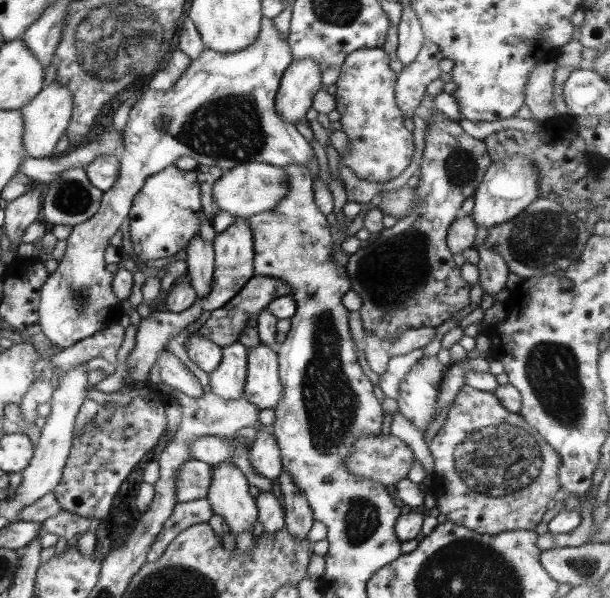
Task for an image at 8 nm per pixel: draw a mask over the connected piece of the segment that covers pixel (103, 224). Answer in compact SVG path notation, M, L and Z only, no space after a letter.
M262 17L256 38L241 51L225 53L216 52L210 50L208 47L204 47L202 52L199 52L199 55L188 63L188 66L182 71L182 74L180 74L168 90L157 91L146 88L140 93L140 97L133 104L132 109L130 109L130 113L128 113L128 121L126 122L126 126L124 126L124 130L122 130L122 152L117 156L119 172L118 177L116 178L116 183L112 186L112 188L103 193L102 200L100 200L99 207L95 210L95 213L92 214L88 220L75 224L72 227L68 238L65 239L66 248L62 259L58 262L56 270L48 275L45 283L41 286L39 305L37 308L38 324L40 325L42 334L53 344L53 346L61 346L62 348L72 346L72 344L76 344L78 340L88 338L88 336L92 336L95 332L104 330L104 328L108 328L108 326L118 323L118 320L120 320L120 314L122 312L120 310L119 300L112 292L110 283L112 280L112 274L105 270L103 254L105 248L110 245L110 237L116 232L116 230L118 230L118 226L122 224L122 220L128 216L128 213L130 212L129 208L132 206L134 196L136 196L136 194L142 189L142 186L148 177L157 174L162 171L163 168L172 165L176 159L182 156L190 157L192 160L196 161L196 163L202 164L203 166L216 166L220 168L220 171L222 172L226 172L229 168L236 167L238 164L260 162L276 168L288 166L288 164L300 164L300 166L306 167L311 159L314 158L316 160L309 142L306 141L298 131L296 131L295 124L288 124L286 120L282 120L282 118L278 116L278 113L276 113L276 110L274 110L275 94L279 87L280 77L284 70L286 70L288 64L290 64L290 61L293 59L287 39L283 39L277 32L278 29L276 29L273 25L273 20Z

